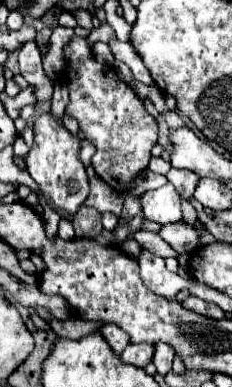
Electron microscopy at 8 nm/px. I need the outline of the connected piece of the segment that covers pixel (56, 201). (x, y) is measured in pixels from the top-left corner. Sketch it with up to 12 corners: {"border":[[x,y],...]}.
{"border":[[58,117],[34,121],[28,173],[74,215],[88,197],[80,139]]}

